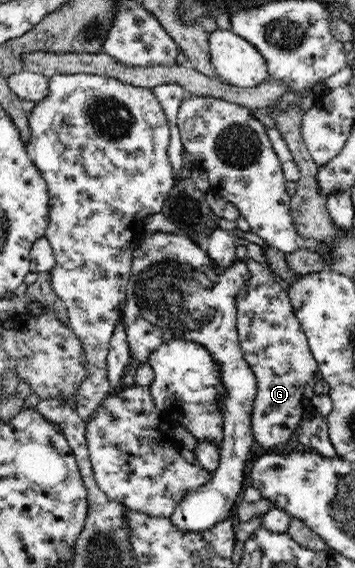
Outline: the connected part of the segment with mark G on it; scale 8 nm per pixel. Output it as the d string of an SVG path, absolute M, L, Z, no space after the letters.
M249 258L245 261L251 278L235 293L235 321L243 357L257 379L251 419L253 438L259 446L268 449L285 445L295 435L299 420L315 396L313 387L319 378L318 364L293 312L288 292L271 278L269 269L261 263Z

